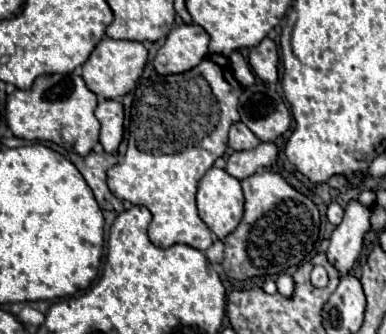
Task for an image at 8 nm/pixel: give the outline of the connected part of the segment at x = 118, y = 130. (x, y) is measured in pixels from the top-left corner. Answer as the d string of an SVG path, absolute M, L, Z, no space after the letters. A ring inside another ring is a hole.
M100 100L96 118L102 126L100 144L106 152L116 152L124 134L124 110L120 100Z

